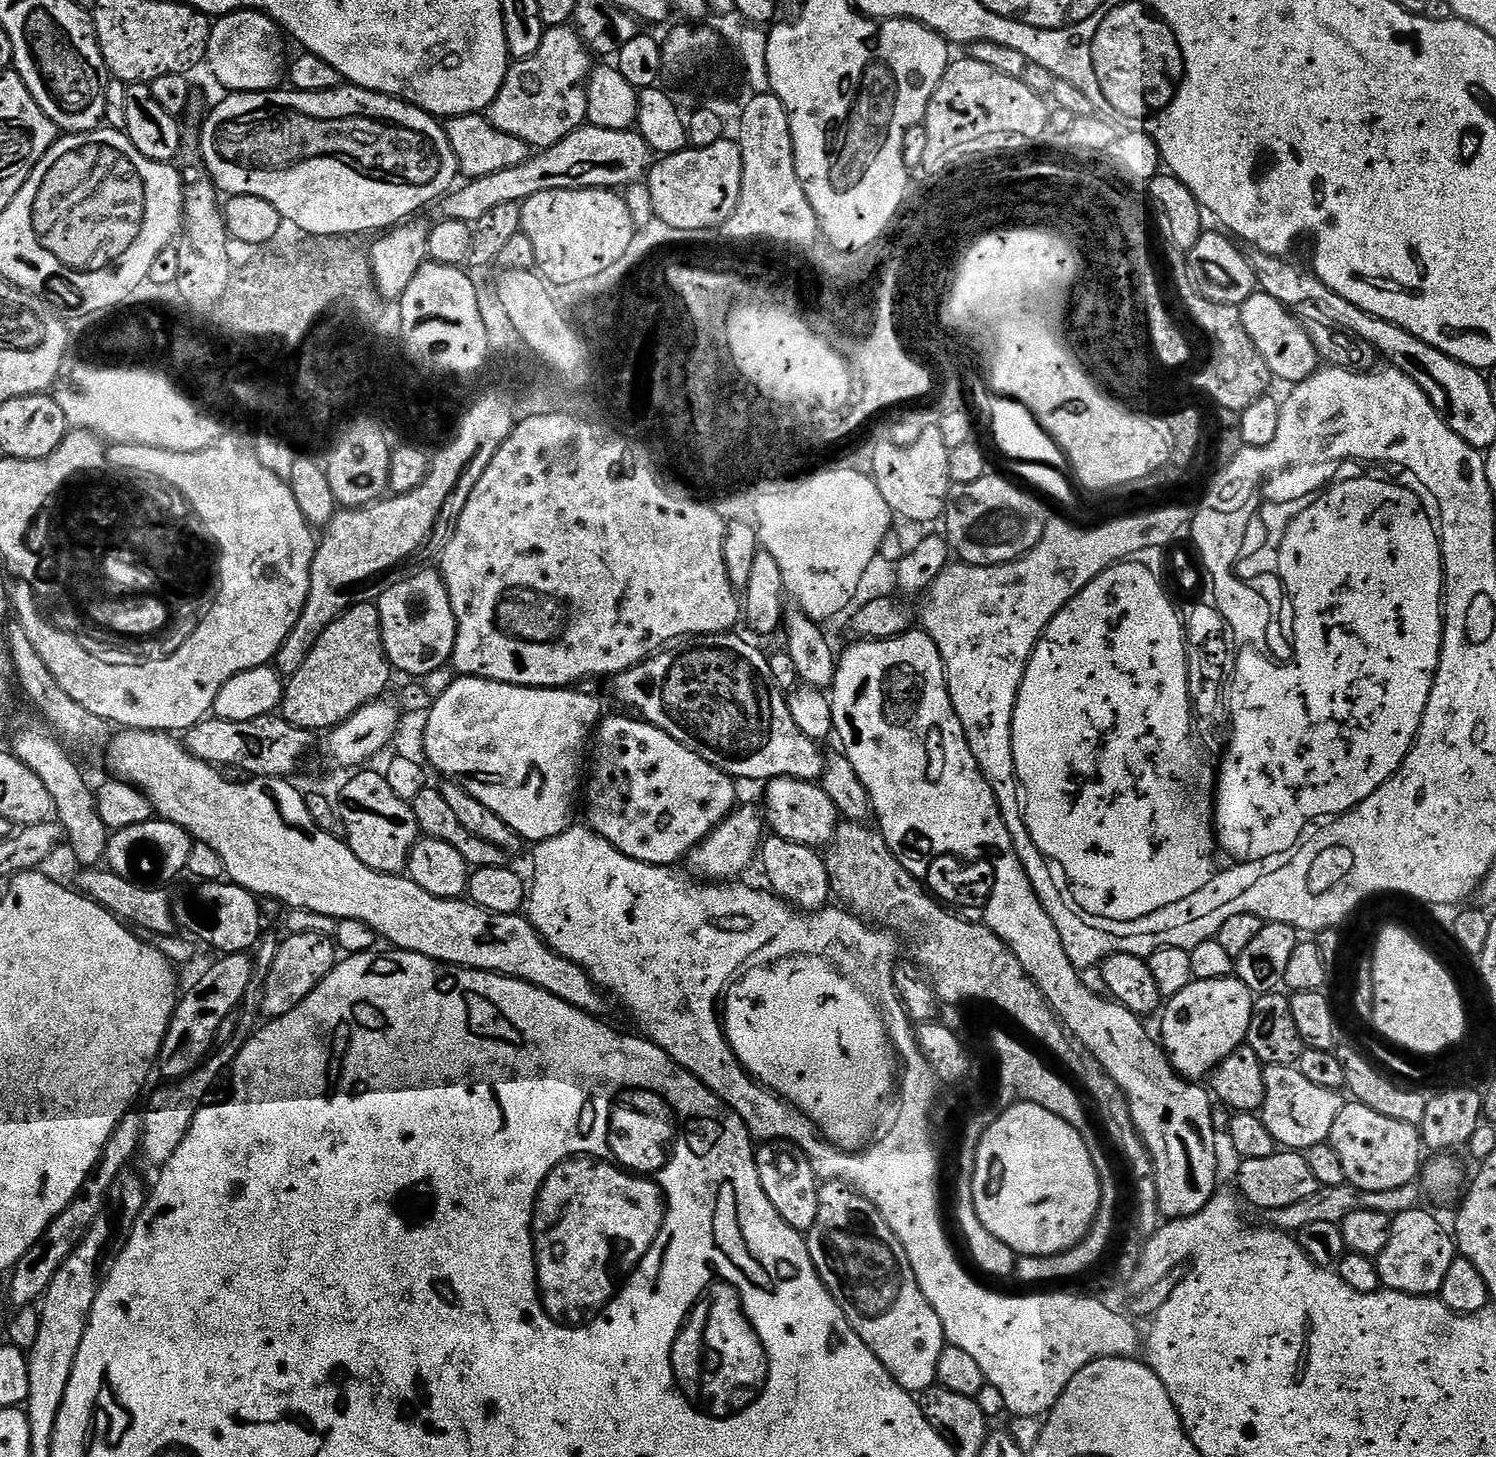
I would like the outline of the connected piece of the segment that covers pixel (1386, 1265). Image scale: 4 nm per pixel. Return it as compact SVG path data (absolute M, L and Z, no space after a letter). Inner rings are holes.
M1421 1206L1400 1212L1392 1217L1390 1238L1380 1256L1375 1257L1381 1285L1389 1292L1401 1292L1411 1296L1436 1296L1450 1271L1450 1262L1458 1255L1456 1242L1448 1232Z

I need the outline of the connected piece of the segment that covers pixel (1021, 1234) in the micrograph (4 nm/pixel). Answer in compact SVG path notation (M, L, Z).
M1021 1102L1015 1104L1013 1108L1003 1109L999 1114L1001 1116L997 1115L993 1119L990 1127L984 1131L980 1143L976 1145L974 1149L976 1161L970 1165L974 1210L978 1210L978 1218L982 1222L982 1226L986 1226L986 1230L990 1230L990 1234L994 1234L994 1238L998 1238L998 1242L1006 1242L1006 1246L1010 1246L1010 1250L1016 1253L1017 1257L1053 1256L1059 1252L1070 1250L1092 1229L1092 1223L1096 1220L1096 1212L1100 1209L1102 1199L1100 1175L1090 1158L1090 1150L1086 1146L1086 1142L1082 1142L1082 1134L1078 1134L1078 1130L1074 1130L1074 1126L1062 1122L1062 1118L1058 1118L1058 1114L1050 1114L1050 1110L1042 1110L1042 1106L1037 1104Z

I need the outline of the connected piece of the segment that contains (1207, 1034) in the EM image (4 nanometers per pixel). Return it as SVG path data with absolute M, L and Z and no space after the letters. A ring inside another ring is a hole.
M1235 975L1217 980L1193 980L1190 986L1186 986L1186 990L1182 990L1182 994L1174 994L1163 1005L1160 1036L1162 1047L1173 1068L1189 1082L1203 1081L1203 1076L1204 1079L1211 1077L1212 1071L1220 1065L1222 1058L1234 1054L1234 1050L1238 1050L1247 1041L1253 1003L1254 993L1237 980Z

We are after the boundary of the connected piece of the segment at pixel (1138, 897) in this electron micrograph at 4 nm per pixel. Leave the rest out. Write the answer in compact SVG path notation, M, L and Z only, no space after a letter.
M1119 568L1113 571L1105 571L1098 574L1082 589L1079 594L1072 599L1068 605L1049 622L1048 628L1044 631L1040 641L1036 643L1036 648L1032 652L1032 657L1028 660L1028 665L1024 671L1024 677L1020 683L1020 689L1016 695L1016 705L1012 715L1012 753L1014 754L1014 766L1016 767L1016 778L1023 792L1022 811L1024 821L1030 830L1030 838L1038 846L1038 850L1047 858L1057 869L1064 871L1063 879L1065 881L1076 882L1076 900L1088 908L1088 912L1100 912L1100 916L1116 916L1116 920L1132 920L1132 916L1141 916L1150 912L1153 908L1160 905L1172 903L1173 900L1179 900L1181 896L1187 896L1189 892L1195 891L1208 880L1209 872L1212 872L1211 861L1208 859L1208 809L1214 804L1216 794L1217 773L1205 760L1205 757L1198 751L1197 741L1194 739L1194 705L1192 698L1185 695L1187 682L1184 681L1184 659L1185 655L1180 644L1180 628L1176 623L1176 617L1172 614L1172 608L1168 608L1168 600L1164 600L1164 592L1156 588L1156 580L1144 572L1144 568Z

